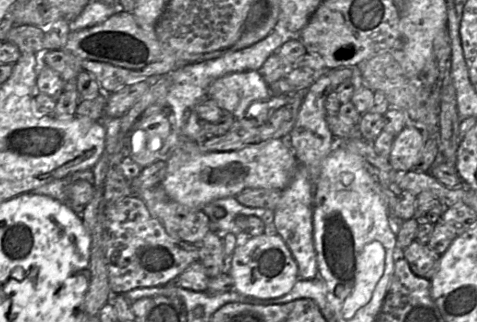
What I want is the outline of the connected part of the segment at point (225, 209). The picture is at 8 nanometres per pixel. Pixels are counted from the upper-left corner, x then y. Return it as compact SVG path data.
M226 197L212 201L204 208L205 213L215 223L215 229L222 234L233 233L238 237L238 245L250 238L236 224L240 215L257 216L265 224L266 234L276 234L274 224L274 211L264 208L253 208L241 204L236 197Z

